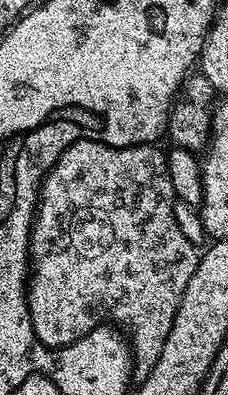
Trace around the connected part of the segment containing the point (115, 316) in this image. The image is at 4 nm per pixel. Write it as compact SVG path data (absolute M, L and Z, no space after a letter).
M80 138L78 142L68 146L41 182L41 194L37 198L37 214L33 218L33 231L29 234L31 273L27 297L34 338L38 338L44 346L50 348L70 346L75 340L90 334L97 326L110 322L127 335L127 345L131 351L133 368L138 379L147 377L151 368L155 368L155 360L159 360L159 352L163 352L163 344L167 344L167 332L171 332L171 324L175 324L175 312L179 308L183 288L187 288L187 280L191 280L199 257L198 247L193 246L191 240L183 236L179 224L175 224L175 212L173 211L175 199L167 172L167 154L159 147L160 145L157 144L108 146L90 138Z

